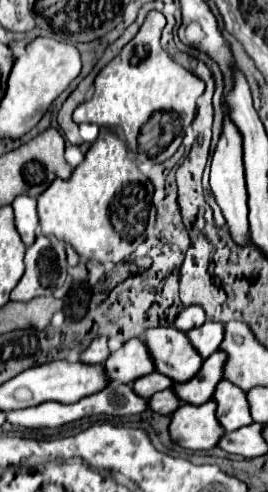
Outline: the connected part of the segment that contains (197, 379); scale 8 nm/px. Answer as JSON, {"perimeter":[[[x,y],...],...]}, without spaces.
{"perimeter":[[[213,352],[207,360],[203,360],[201,370],[183,384],[173,384],[173,392],[181,402],[187,404],[205,404],[211,400],[211,392],[215,390],[215,384],[221,380],[223,370],[223,352]]]}

